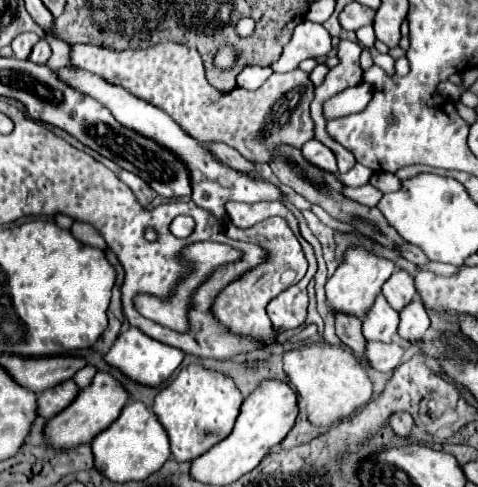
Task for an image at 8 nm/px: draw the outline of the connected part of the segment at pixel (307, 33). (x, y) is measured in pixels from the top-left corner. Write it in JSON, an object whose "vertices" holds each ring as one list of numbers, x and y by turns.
{"vertices":[[304,20,296,26,292,40,284,46,284,52,278,62,272,64,273,72,284,73,298,68,306,58,326,56,332,50,332,38,328,30,320,24]]}

